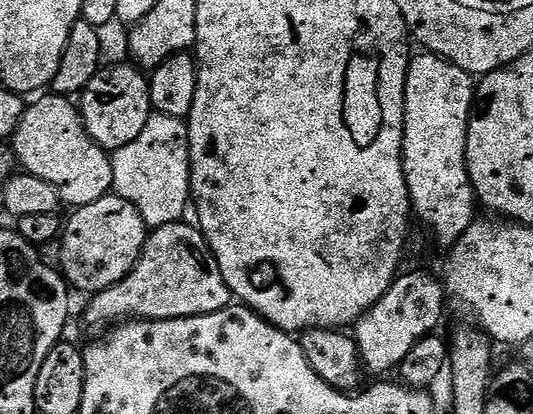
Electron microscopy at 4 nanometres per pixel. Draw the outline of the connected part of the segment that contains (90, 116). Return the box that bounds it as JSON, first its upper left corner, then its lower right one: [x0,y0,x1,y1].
[78,64,152,151]

